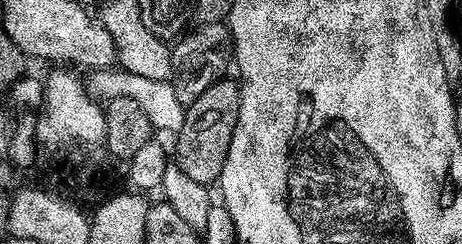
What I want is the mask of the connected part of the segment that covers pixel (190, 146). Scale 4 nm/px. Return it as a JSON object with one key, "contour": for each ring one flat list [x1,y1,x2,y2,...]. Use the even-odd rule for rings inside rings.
{"contour":[[222,77,211,89,199,93,195,101,188,104,183,117,183,125,175,133,177,139,177,159,175,166,183,169,187,177,206,185,213,185,220,180,223,165,227,161,227,149,239,121,241,88,236,78]]}

